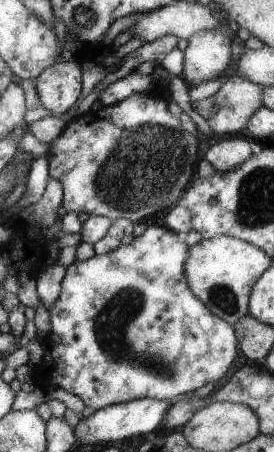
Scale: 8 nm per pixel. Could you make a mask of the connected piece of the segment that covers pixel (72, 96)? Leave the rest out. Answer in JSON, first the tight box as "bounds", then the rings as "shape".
{"bounds":[34,61,83,115],"shape":[[[65,61],[49,67],[34,82],[43,107],[54,115],[65,115],[83,93],[82,61]]]}

